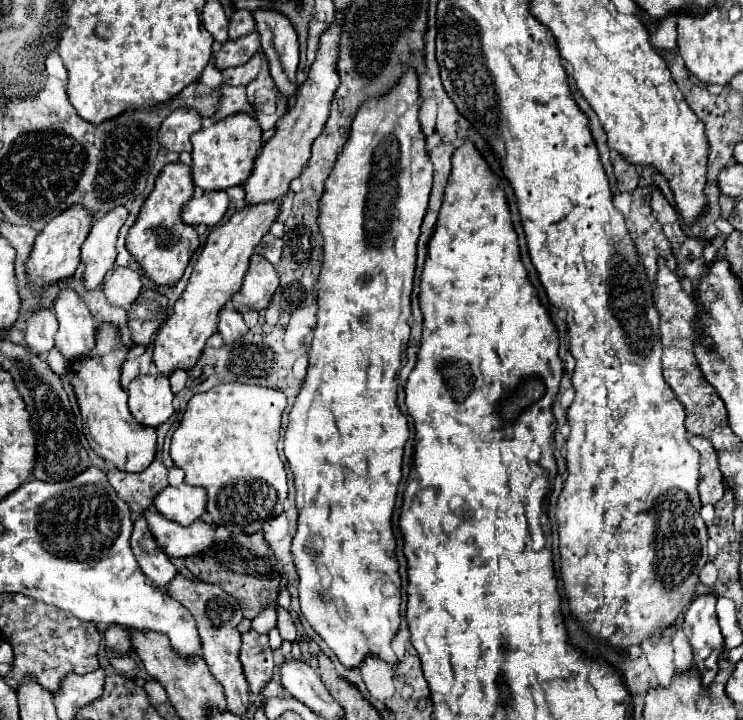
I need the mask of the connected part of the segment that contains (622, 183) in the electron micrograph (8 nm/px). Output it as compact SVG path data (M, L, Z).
M622 155L614 157L614 173L618 179L618 191L634 191L640 179L638 167L628 163Z

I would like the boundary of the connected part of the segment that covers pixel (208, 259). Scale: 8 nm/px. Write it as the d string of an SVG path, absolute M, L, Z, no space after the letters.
M260 203L244 207L242 211L234 213L228 223L210 231L206 247L194 265L186 291L176 301L172 317L156 333L154 365L160 373L168 375L174 369L190 369L198 361L206 339L216 333L220 309L236 291L240 291L242 279L248 269L248 259L252 257L254 247L258 245L262 235L268 233L270 225L276 221L276 215L278 203Z

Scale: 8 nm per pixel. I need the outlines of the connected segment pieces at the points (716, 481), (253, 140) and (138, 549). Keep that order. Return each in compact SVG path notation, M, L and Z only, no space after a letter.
M690 437L690 445L700 453L700 501L716 505L724 497L724 479L718 469L718 459L712 443L704 437Z
M248 113L228 115L216 121L210 129L202 129L192 135L192 179L204 191L220 191L234 185L242 185L250 179L254 169L254 157L262 147L262 129Z
M136 517L134 533L132 533L132 551L142 573L162 591L168 589L172 579L176 579L178 569L170 563L168 555L154 543L144 517Z

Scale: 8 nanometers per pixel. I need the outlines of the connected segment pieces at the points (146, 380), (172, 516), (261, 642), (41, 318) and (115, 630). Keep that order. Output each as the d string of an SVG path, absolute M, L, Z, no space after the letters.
M140 375L128 385L128 407L132 417L146 425L158 427L174 413L174 393L170 391L168 377L164 375Z
M186 483L178 487L166 487L160 491L160 495L156 495L154 507L166 519L180 525L190 525L206 511L206 491L204 487L192 487Z
M248 631L242 635L240 661L254 695L272 679L274 675L274 653L268 645L268 635L260 635L256 631Z
M42 309L30 315L26 319L26 331L24 331L28 351L40 357L48 355L50 349L54 347L56 331L58 331L58 323L52 309Z
M120 625L108 627L106 633L104 633L104 639L106 639L106 647L110 647L116 653L132 651L132 645L130 645L130 639L128 639L128 631L124 627L120 627Z

